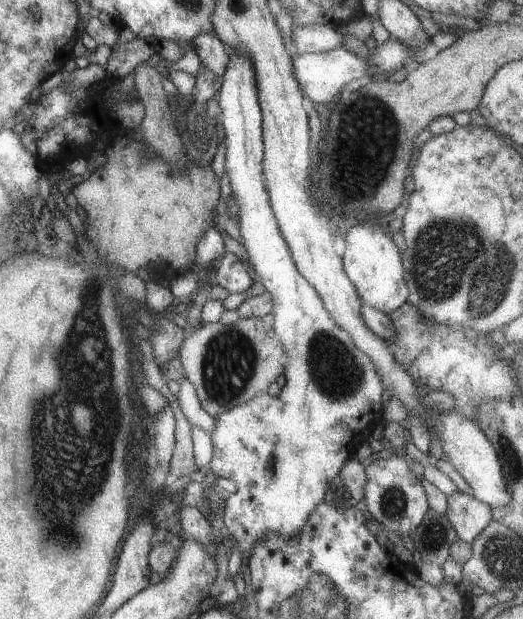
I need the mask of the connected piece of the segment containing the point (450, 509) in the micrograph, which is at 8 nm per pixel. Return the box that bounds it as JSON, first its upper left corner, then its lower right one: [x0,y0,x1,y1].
[446,490,492,544]

